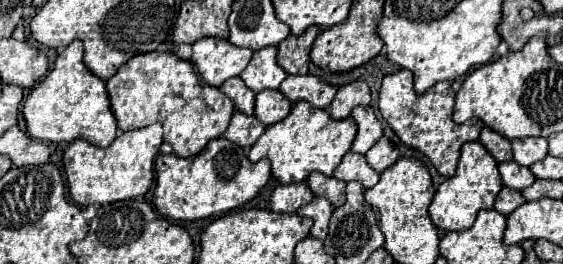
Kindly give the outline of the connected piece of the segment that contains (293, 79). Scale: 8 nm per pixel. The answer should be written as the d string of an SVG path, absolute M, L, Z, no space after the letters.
M308 73L308 75L288 75L288 77L282 81L280 91L282 91L292 103L304 99L304 101L312 103L312 105L318 107L318 109L326 109L326 107L332 103L332 99L334 99L338 87L334 87L334 85L326 83L324 79L320 79L320 77Z

